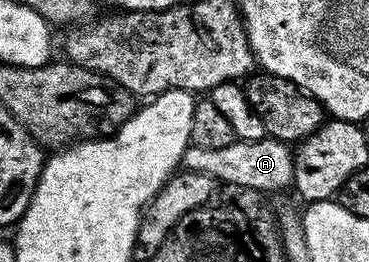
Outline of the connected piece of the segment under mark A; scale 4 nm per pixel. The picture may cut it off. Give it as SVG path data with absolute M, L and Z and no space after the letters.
M267 137L256 141L238 139L232 145L224 145L224 149L204 149L191 145L186 148L181 166L188 171L208 173L208 177L227 187L247 187L269 193L293 184L294 160L295 152L287 144Z

